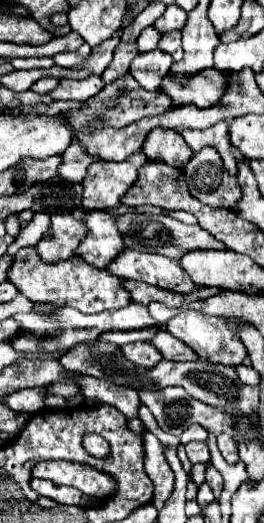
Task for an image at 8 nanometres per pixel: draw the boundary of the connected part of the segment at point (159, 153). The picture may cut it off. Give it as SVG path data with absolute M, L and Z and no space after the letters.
M153 129L149 131L145 145L143 145L143 153L151 159L151 161L159 161L159 163L167 163L171 167L185 167L185 163L189 163L193 151L191 147L185 143L185 139L181 139L181 135L173 129Z

